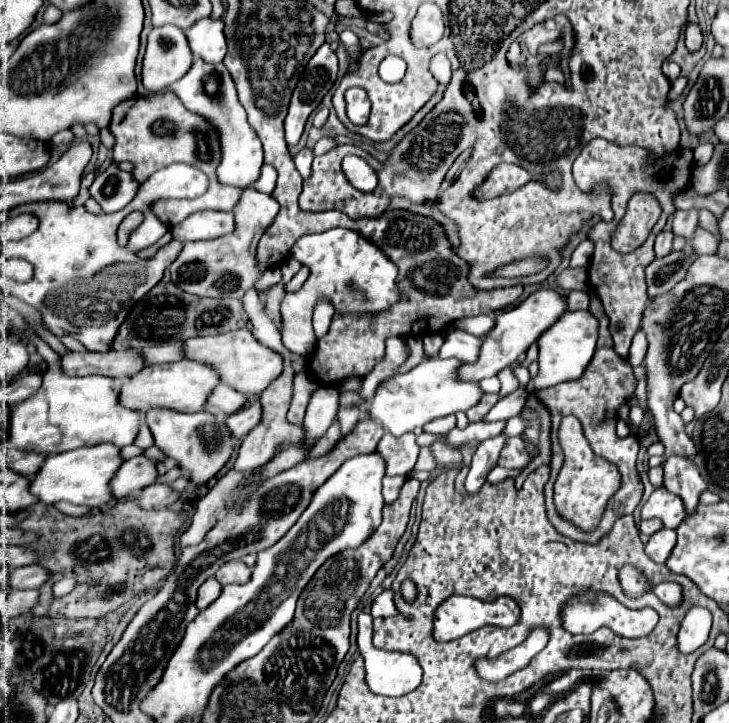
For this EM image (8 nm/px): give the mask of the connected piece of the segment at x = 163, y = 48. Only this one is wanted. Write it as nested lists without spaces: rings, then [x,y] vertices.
[[[175,25],[155,27],[149,33],[147,51],[143,57],[141,83],[149,93],[165,91],[189,71],[191,63],[193,55],[183,29]]]

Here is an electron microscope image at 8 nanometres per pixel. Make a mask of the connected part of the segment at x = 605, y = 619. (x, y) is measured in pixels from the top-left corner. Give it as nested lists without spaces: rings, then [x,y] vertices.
[[[575,597],[565,607],[565,627],[571,633],[593,633],[597,627],[605,625],[605,627],[613,629],[617,635],[633,639],[633,637],[649,635],[655,629],[657,621],[659,621],[659,615],[657,615],[655,609],[637,609],[637,611],[633,611],[633,609],[627,609],[625,605],[621,605],[619,601],[615,603],[613,597],[605,597],[605,601],[601,605],[597,605],[597,603],[589,605],[589,601],[585,601],[585,597],[581,597],[581,599]]]

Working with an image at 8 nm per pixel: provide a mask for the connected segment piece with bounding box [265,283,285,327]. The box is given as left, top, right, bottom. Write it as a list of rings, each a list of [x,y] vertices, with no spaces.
[[[279,283],[279,285],[275,285],[273,289],[269,289],[267,293],[265,293],[265,307],[267,307],[267,313],[269,313],[269,317],[273,319],[273,323],[277,325],[277,327],[281,327],[281,319],[279,319],[279,303],[281,303],[281,297],[285,295],[285,291],[283,291],[283,285]]]

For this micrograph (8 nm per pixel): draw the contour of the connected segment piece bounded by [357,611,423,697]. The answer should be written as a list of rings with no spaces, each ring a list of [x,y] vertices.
[[[361,611],[359,613],[359,633],[357,633],[357,646],[361,657],[365,659],[365,671],[367,671],[367,685],[373,693],[377,695],[387,695],[387,697],[401,697],[411,691],[415,691],[421,683],[423,669],[417,661],[415,655],[411,653],[401,653],[401,651],[385,651],[377,649],[371,645],[371,623],[373,617],[371,613]]]

